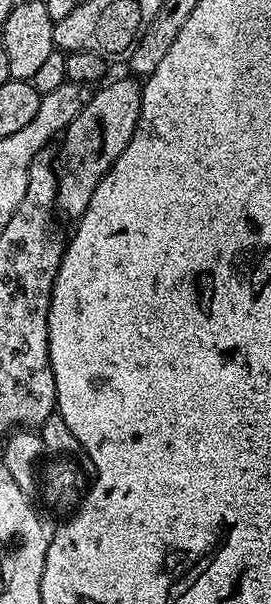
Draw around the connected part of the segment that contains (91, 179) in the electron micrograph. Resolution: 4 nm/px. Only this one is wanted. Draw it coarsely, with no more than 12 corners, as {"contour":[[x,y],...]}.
{"contour":[[104,82],[62,132],[60,216],[80,219],[135,132],[142,86]]}

